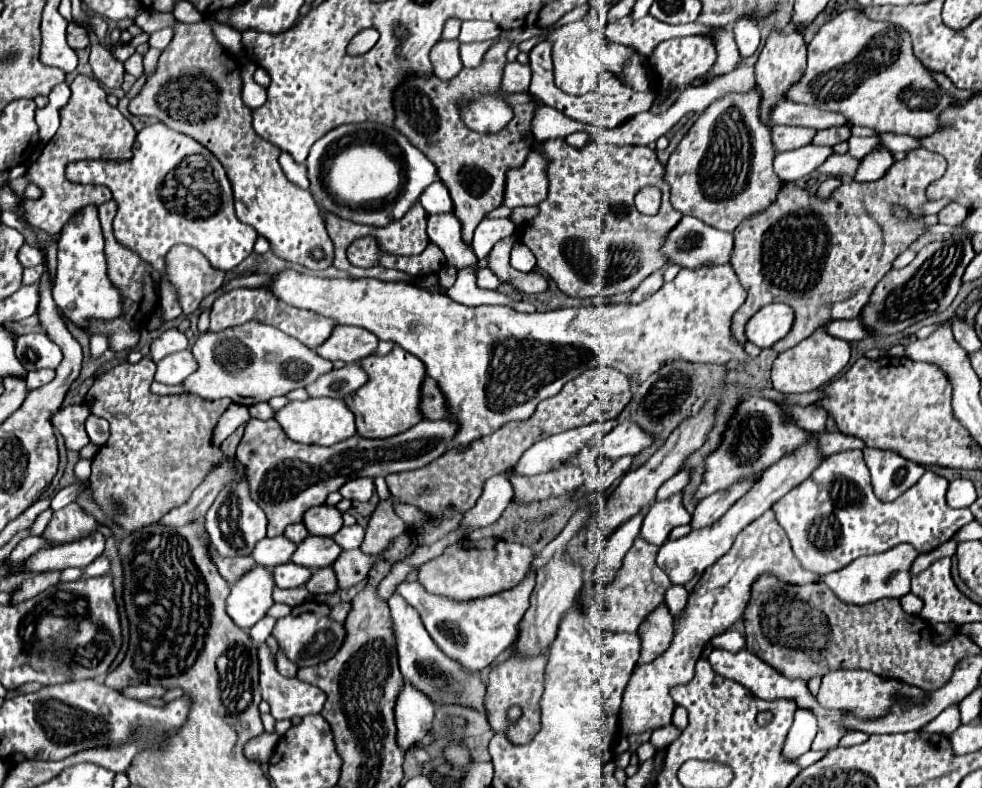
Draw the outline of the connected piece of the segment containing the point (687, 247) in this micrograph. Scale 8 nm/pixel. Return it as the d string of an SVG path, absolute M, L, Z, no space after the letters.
M684 216L674 230L670 230L664 238L664 244L660 246L660 254L666 258L666 266L676 264L680 268L702 268L702 266L720 266L728 264L730 256L734 250L734 238L730 232L716 230L708 226L706 222L694 218L694 216Z

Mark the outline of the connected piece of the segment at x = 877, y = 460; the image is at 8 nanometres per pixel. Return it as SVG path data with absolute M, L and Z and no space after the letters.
M864 448L864 462L870 468L872 474L872 486L874 494L884 502L894 501L900 494L904 494L926 470L902 458L900 454L894 454L892 450L876 450L876 448Z

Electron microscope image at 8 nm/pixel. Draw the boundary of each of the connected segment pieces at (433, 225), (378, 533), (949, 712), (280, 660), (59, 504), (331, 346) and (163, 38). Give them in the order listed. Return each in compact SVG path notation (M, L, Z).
M436 214L428 218L428 238L444 252L446 262L454 268L474 266L478 260L470 246L464 246L460 238L458 218L454 214Z
M380 502L378 508L374 510L370 524L366 528L366 538L360 546L362 552L366 554L380 554L386 550L386 546L396 538L398 534L406 532L402 520L394 514L390 502Z
M948 706L944 712L940 712L932 722L928 722L924 728L918 732L928 732L928 734L944 734L950 736L956 728L960 726L960 714L958 706Z
M280 652L276 654L276 668L278 668L278 672L282 674L282 676L293 678L296 677L296 666L292 664L292 662L288 662Z
M72 484L72 486L62 488L62 490L60 490L60 492L58 492L58 494L52 498L50 508L52 508L52 510L60 510L60 508L68 506L70 502L74 502L74 498L76 498L78 490L80 490L80 484Z
M334 326L330 338L316 348L316 352L330 360L342 362L358 362L378 348L378 336L356 326Z
M164 28L160 31L154 32L150 35L148 44L150 47L154 47L160 50L164 50L173 38L173 30L170 28Z

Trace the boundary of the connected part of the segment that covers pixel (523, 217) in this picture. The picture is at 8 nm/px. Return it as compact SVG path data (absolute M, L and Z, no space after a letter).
M520 206L520 208L512 210L510 220L512 222L526 222L526 220L534 218L534 212L536 212L536 206Z

